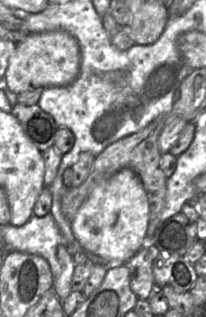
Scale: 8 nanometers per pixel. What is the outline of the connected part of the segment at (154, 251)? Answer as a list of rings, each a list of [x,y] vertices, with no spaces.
[[[155,245],[142,247],[125,264],[130,273],[130,288],[138,299],[147,300],[155,288],[153,278],[153,262],[160,255],[160,251]]]

